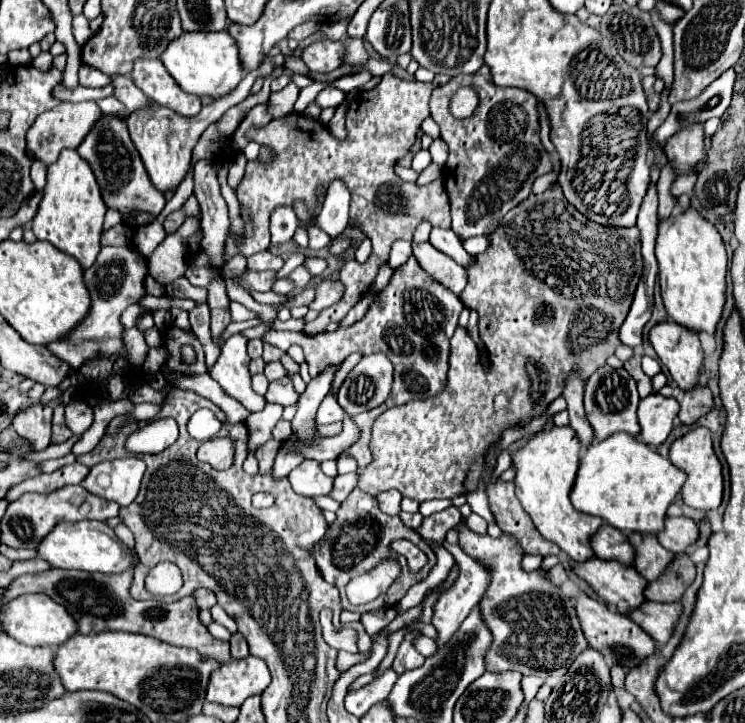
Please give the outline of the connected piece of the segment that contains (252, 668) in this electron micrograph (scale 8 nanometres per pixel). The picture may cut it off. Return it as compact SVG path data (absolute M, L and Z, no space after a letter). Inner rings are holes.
M259 658L231 660L211 674L207 700L221 706L241 706L249 696L263 694L269 682L269 668Z

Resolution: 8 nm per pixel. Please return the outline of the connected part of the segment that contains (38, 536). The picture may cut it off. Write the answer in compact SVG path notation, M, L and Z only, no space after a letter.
M67 486L57 494L23 494L19 500L11 502L3 520L1 520L1 542L11 548L31 548L35 550L41 540L59 524L59 522L81 522L81 520L109 520L119 514L117 502L103 500L89 494L83 486Z

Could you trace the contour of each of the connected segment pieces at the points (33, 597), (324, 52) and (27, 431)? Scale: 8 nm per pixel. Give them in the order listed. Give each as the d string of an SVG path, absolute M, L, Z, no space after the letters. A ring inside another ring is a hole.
M27 594L17 598L17 602L9 602L9 606L1 610L1 624L9 636L27 646L61 646L77 632L75 618L65 610L65 606L53 602L47 594Z
M325 40L325 42L313 44L303 52L301 60L307 64L311 72L319 72L319 74L333 72L345 62L343 40L335 40L335 42Z
M33 404L25 414L13 420L13 428L33 450L45 450L51 444L51 418L53 406Z

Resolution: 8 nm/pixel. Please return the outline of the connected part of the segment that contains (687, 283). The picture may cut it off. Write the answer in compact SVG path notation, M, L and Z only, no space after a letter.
M689 208L687 212L681 212L677 216L671 216L665 222L659 222L655 254L659 260L661 298L663 298L667 316L691 332L707 332L713 336L717 330L717 324L721 320L725 300L727 300L727 296L725 296L725 292L727 292L727 282L725 282L727 252L725 252L723 240L719 236L719 232L715 230L715 226L711 222L707 222L705 218L701 218L701 214L697 214L695 208Z

